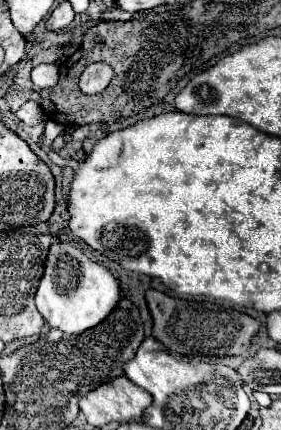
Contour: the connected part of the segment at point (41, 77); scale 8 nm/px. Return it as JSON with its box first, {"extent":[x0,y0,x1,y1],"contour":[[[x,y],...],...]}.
{"extent":[31,63,59,89],"contour":[[[55,63],[37,65],[37,67],[33,67],[33,71],[31,71],[31,81],[35,83],[37,89],[55,87],[55,85],[57,85],[57,79],[59,79],[59,73],[57,73],[57,65],[55,65]]]}

